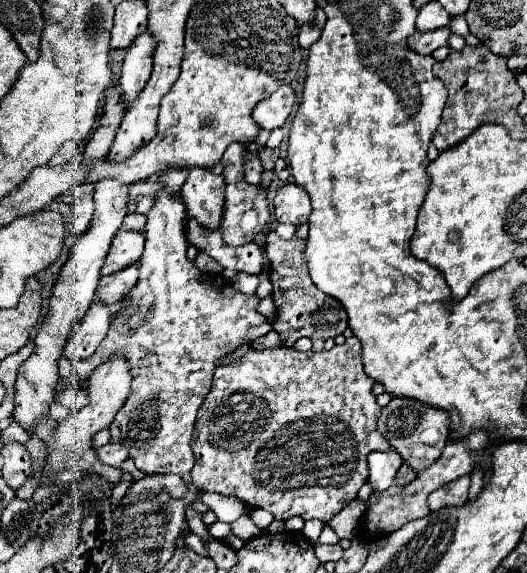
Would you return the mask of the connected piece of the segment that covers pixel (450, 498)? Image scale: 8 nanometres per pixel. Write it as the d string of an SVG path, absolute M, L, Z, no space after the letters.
M462 476L450 486L442 486L442 490L436 490L430 494L428 504L432 512L438 512L442 508L458 508L468 502L468 488L470 488L470 476Z

